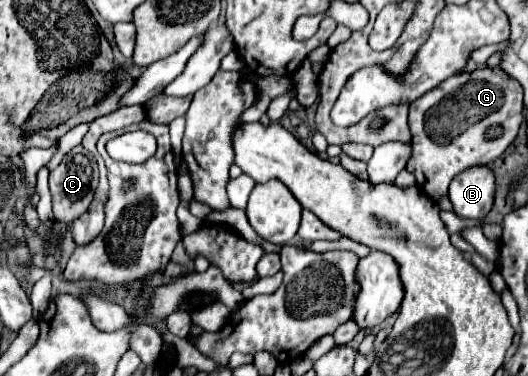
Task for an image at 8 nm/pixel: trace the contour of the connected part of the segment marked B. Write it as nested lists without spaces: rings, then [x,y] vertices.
[[[487,167],[463,171],[449,185],[449,201],[455,215],[465,219],[485,219],[493,207],[495,175]]]

